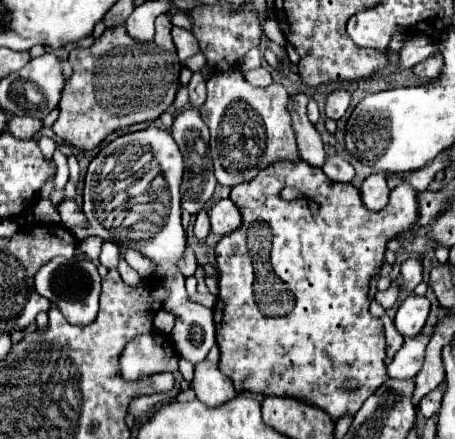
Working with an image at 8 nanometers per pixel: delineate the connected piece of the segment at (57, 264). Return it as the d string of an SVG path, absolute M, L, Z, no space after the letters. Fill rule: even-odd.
M76 255L74 259L56 257L56 259L48 261L36 273L36 291L40 295L48 297L62 311L62 315L66 317L68 323L78 325L78 327L86 327L98 315L100 281L102 279L100 279L100 275L96 271L96 265L88 257L84 257L84 255Z

